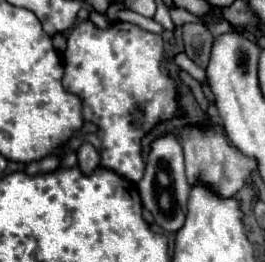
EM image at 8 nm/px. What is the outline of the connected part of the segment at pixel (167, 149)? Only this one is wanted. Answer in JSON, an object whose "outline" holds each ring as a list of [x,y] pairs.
{"outline":[[[166,133],[152,141],[144,177],[138,181],[138,191],[140,191],[144,207],[154,215],[156,223],[164,231],[178,231],[182,227],[182,223],[186,219],[186,201],[188,201],[190,185],[188,185],[186,173],[184,173],[182,145],[174,133]]]}

